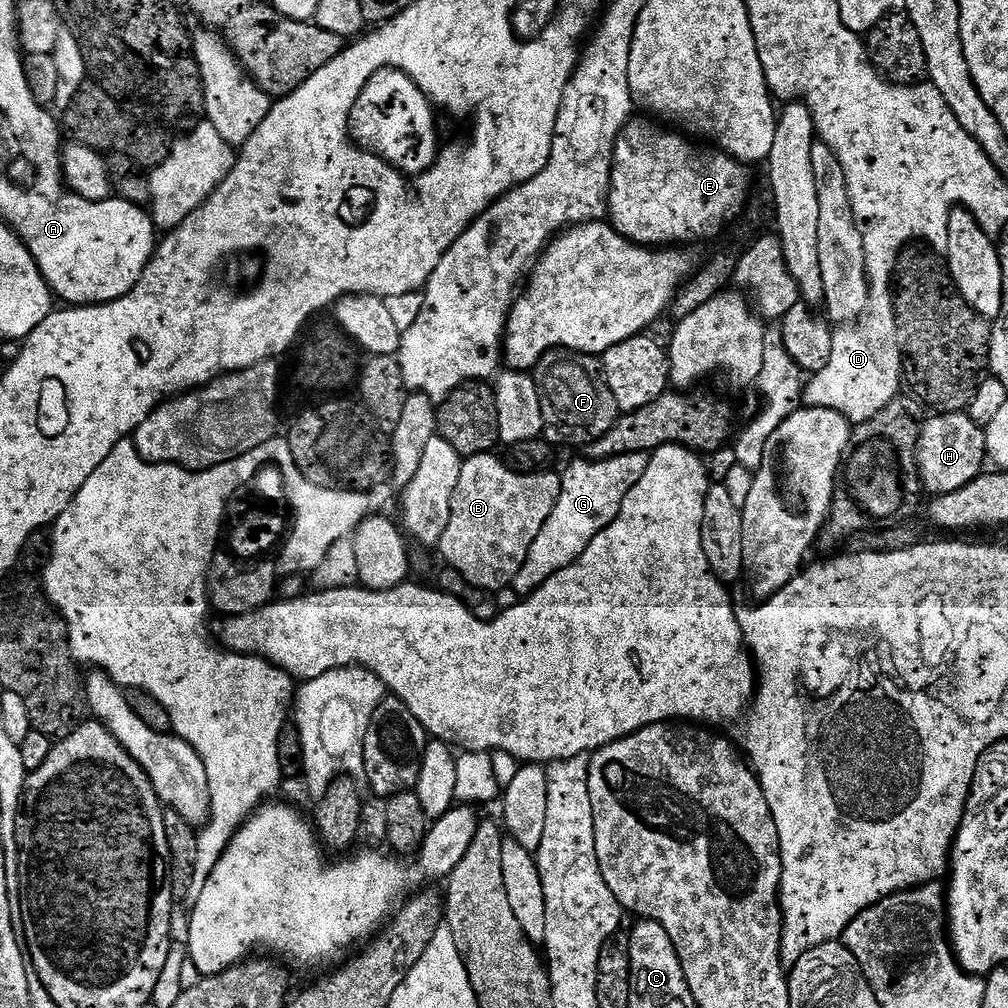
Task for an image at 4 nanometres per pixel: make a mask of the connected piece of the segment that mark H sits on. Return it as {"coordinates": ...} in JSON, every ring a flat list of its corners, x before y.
{"coordinates":[[967,411,941,412,932,414,920,425,920,437,916,443,916,471,923,491,929,497,938,497,960,490,970,482,974,482,985,471,984,462,989,459,985,429,973,422]]}

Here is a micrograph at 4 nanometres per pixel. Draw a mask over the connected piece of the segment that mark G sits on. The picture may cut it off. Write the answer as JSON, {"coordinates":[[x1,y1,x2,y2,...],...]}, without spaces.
{"coordinates":[[634,452,604,459,581,458,572,461,561,473,558,502,542,526,513,587,520,596,538,589,558,570,577,560,586,546,617,517,630,490,638,484,649,466,650,454]]}

